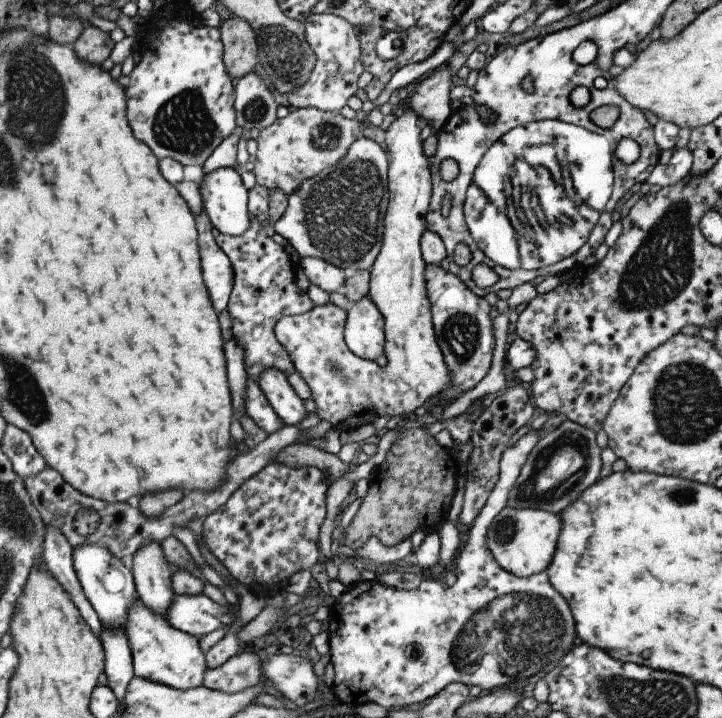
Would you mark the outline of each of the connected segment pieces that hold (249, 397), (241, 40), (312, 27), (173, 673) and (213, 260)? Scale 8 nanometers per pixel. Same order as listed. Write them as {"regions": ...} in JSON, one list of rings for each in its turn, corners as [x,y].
{"regions":[[[[248,378],[244,393],[245,413],[266,432],[275,433],[282,427],[282,420],[274,412],[266,396],[259,387],[259,384]]],[[[233,15],[231,18],[224,19],[218,26],[223,42],[223,61],[228,74],[234,81],[247,75],[250,71],[259,70],[259,52],[257,36],[254,29],[246,20]]],[[[329,14],[310,15],[305,18],[305,35],[308,44],[317,56],[317,61],[310,78],[297,91],[287,94],[282,101],[294,108],[317,108],[323,111],[339,113],[348,98],[358,89],[358,78],[363,70],[362,51],[350,21]]],[[[139,598],[129,608],[125,634],[129,640],[136,677],[165,684],[183,692],[190,692],[202,684],[207,664],[199,640],[187,632],[174,628],[166,617],[150,610]]],[[[203,210],[195,221],[204,284],[210,294],[210,302],[214,304],[214,310],[220,314],[228,306],[229,296],[233,289],[235,281],[233,268],[228,256],[216,244],[212,235],[213,225],[206,211]]]]}

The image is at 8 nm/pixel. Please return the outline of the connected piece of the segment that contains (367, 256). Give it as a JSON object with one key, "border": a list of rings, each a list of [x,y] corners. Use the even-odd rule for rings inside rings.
{"border":[[[358,137],[348,152],[337,163],[325,168],[315,177],[306,179],[289,194],[288,204],[282,218],[274,223],[274,230],[286,238],[300,257],[320,257],[330,264],[350,270],[370,270],[380,252],[385,216],[389,203],[389,158],[387,153],[374,140]]]}

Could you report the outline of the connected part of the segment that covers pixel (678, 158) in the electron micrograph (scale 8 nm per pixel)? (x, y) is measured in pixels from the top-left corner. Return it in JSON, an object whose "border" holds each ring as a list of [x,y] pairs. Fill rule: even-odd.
{"border":[[[686,147],[674,150],[668,164],[656,165],[647,182],[650,184],[660,184],[667,187],[680,182],[691,171],[693,156]]]}

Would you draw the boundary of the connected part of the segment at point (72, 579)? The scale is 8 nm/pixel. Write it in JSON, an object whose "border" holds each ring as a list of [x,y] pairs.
{"border":[[[45,524],[42,562],[64,587],[91,631],[101,640],[101,620],[86,598],[73,567],[73,546],[59,528]]]}

